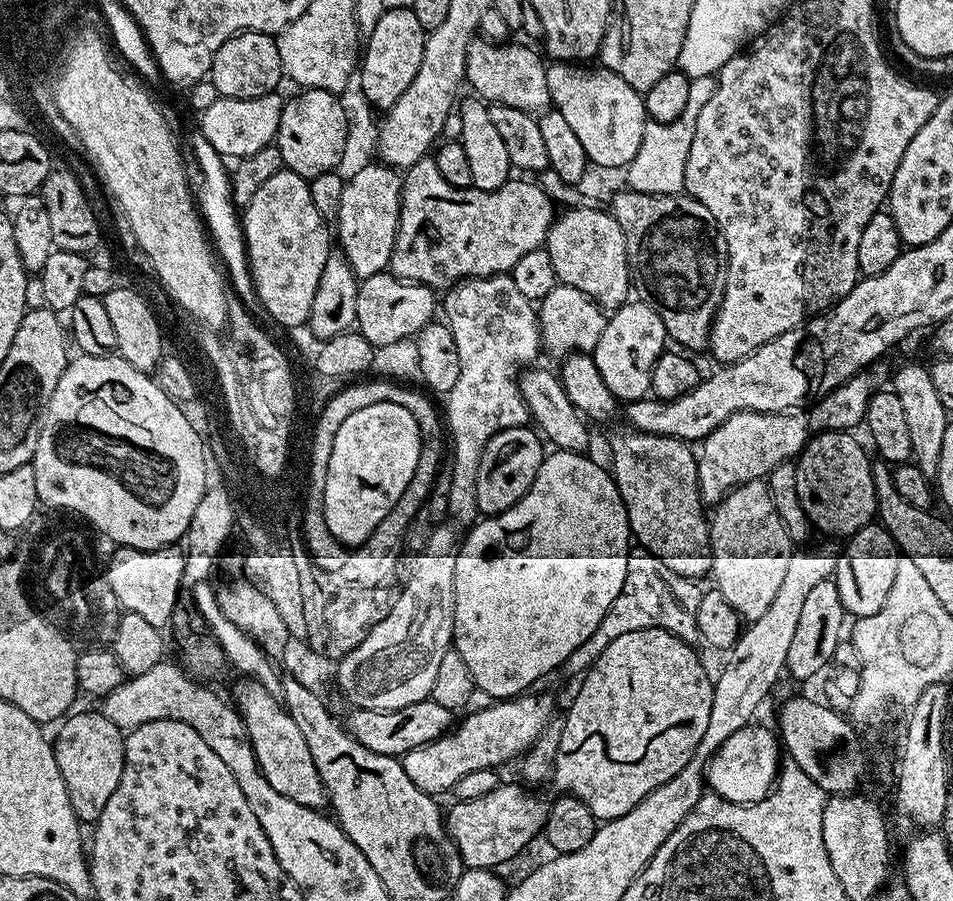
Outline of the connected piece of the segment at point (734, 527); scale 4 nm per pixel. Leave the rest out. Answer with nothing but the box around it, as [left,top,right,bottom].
[710,479,794,622]

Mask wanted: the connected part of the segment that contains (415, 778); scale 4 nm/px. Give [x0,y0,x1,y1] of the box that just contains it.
[402,694,554,798]

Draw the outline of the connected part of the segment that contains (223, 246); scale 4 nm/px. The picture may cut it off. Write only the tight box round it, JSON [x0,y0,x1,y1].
[190,130,263,316]

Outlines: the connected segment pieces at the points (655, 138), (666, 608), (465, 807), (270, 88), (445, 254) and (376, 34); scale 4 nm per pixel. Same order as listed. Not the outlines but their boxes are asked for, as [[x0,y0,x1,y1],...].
[[626,76,717,196],[561,547,704,678],[447,782,548,869],[210,32,285,99],[388,155,554,290],[359,8,426,110]]

